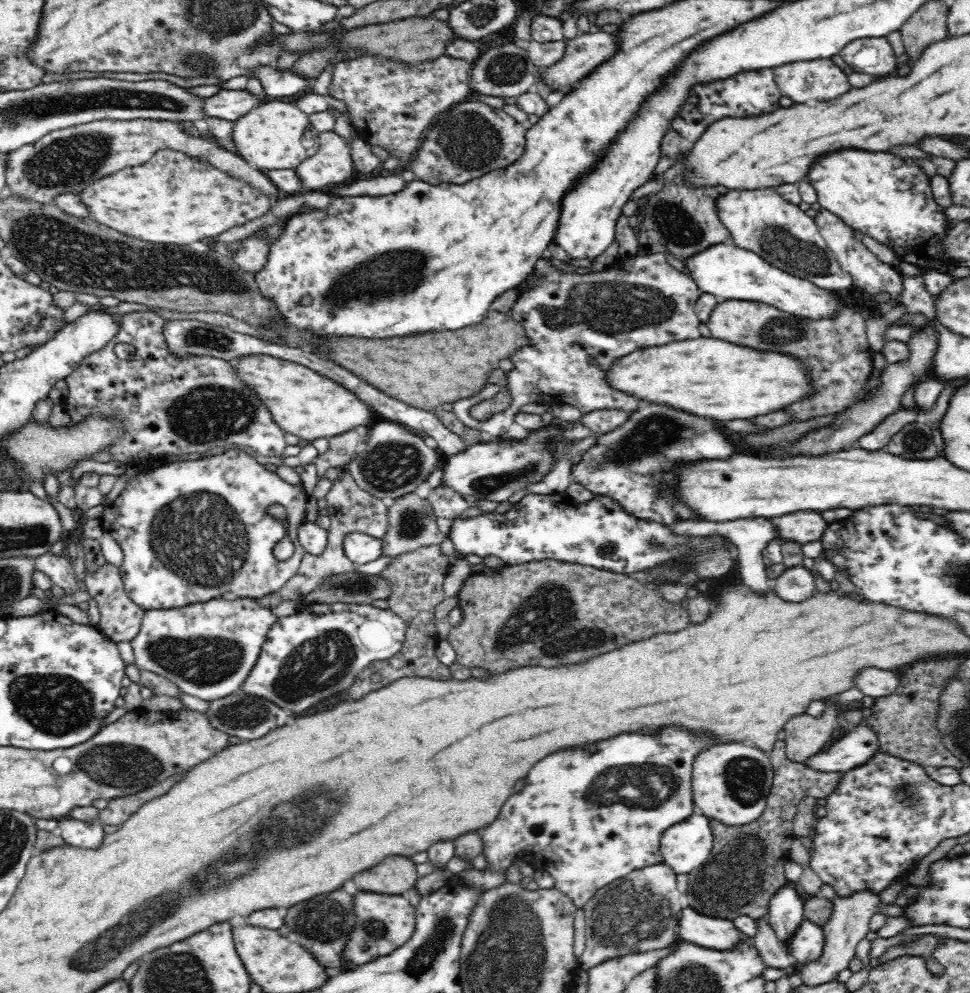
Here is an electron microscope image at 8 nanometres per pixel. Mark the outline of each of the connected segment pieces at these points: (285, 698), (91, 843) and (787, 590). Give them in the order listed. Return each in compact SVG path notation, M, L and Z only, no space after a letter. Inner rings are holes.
M307 603L299 612L280 617L271 626L260 656L243 682L241 691L267 698L298 715L323 698L350 688L355 676L372 662L396 659L405 636L406 625L403 618L390 609L375 608L366 603Z
M67 815L58 818L61 837L67 844L80 848L96 848L104 840L104 830L96 824L86 823Z
M802 564L787 567L786 570L774 580L776 594L790 602L802 602L808 596L814 594L817 586L814 584L814 577L809 569Z

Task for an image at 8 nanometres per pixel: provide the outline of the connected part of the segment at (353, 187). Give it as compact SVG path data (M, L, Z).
M377 176L367 180L358 180L343 188L334 188L337 196L386 196L396 194L406 186L400 176Z

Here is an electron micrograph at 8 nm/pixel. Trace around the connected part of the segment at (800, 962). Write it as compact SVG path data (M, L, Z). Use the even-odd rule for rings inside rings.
M804 919L794 932L794 936L783 946L795 960L795 968L811 963L820 958L824 948L822 927Z

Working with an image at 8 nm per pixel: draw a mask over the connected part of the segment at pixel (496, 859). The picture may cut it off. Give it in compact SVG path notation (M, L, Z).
M668 728L658 732L658 736L648 736L648 734L620 734L616 738L610 738L606 742L598 742L596 746L586 746L586 748L576 748L576 750L562 750L556 754L550 754L548 758L540 760L528 774L526 786L522 792L514 794L508 798L508 802L502 806L500 816L492 822L488 828L480 830L480 839L482 839L482 854L487 861L486 868L499 874L506 874L507 869L514 861L525 861L530 863L533 868L549 872L555 881L555 888L560 890L565 896L572 899L577 908L583 908L584 904L600 888L623 878L633 870L644 868L644 866L654 865L662 862L660 854L660 841L663 837L664 830L674 824L683 822L689 818L695 811L696 807L692 802L692 762L696 754L700 754L704 748L718 744L718 742L708 742L708 740L698 740L692 734L678 730L678 728Z

